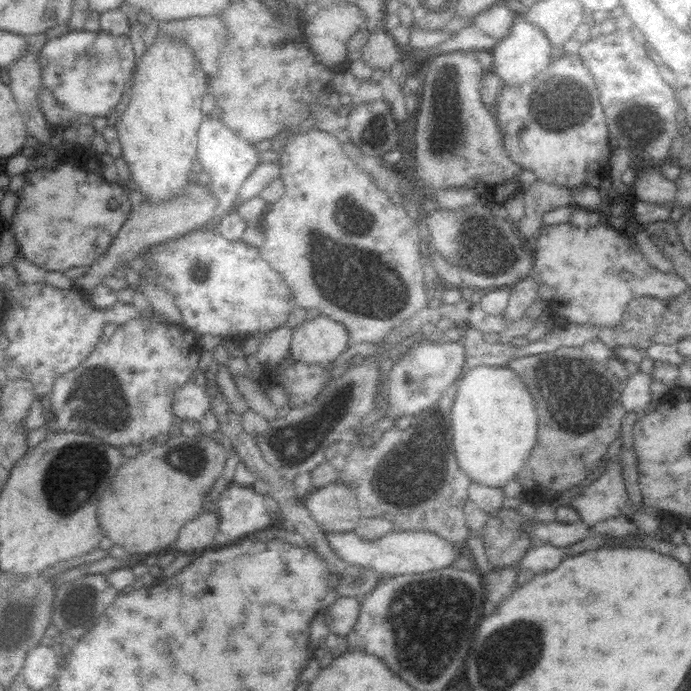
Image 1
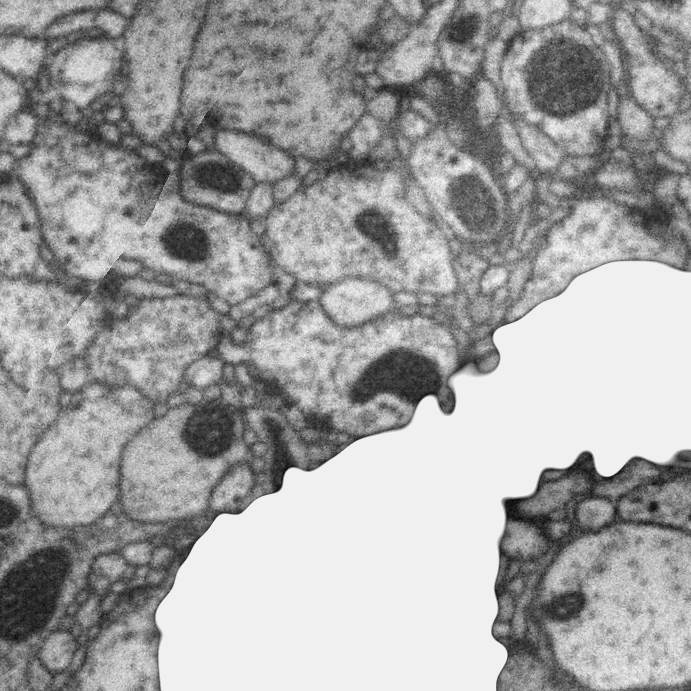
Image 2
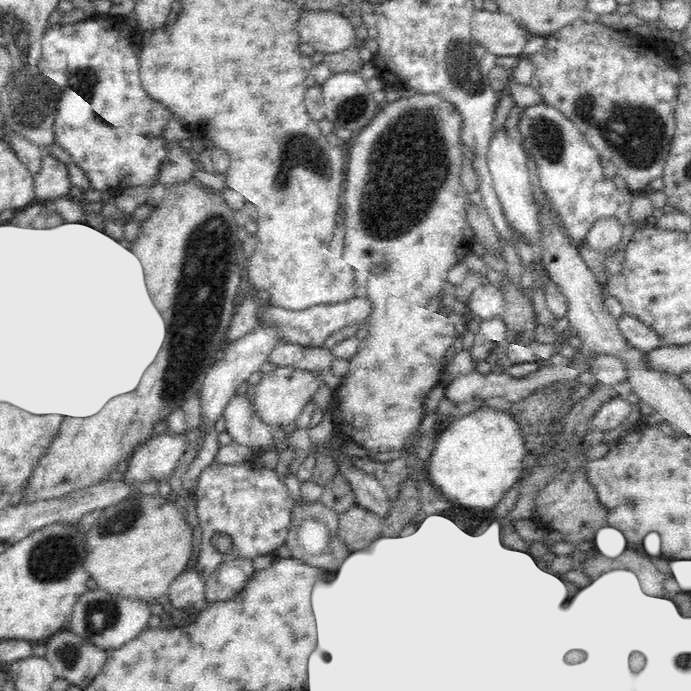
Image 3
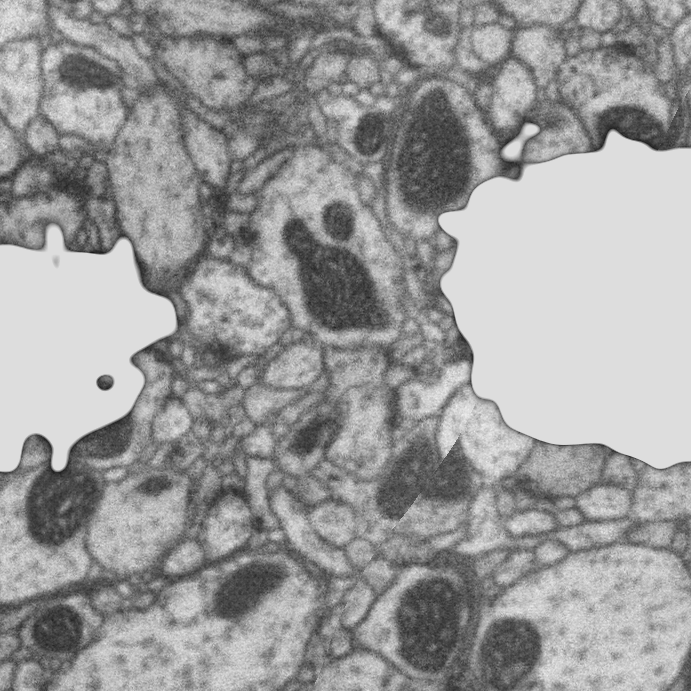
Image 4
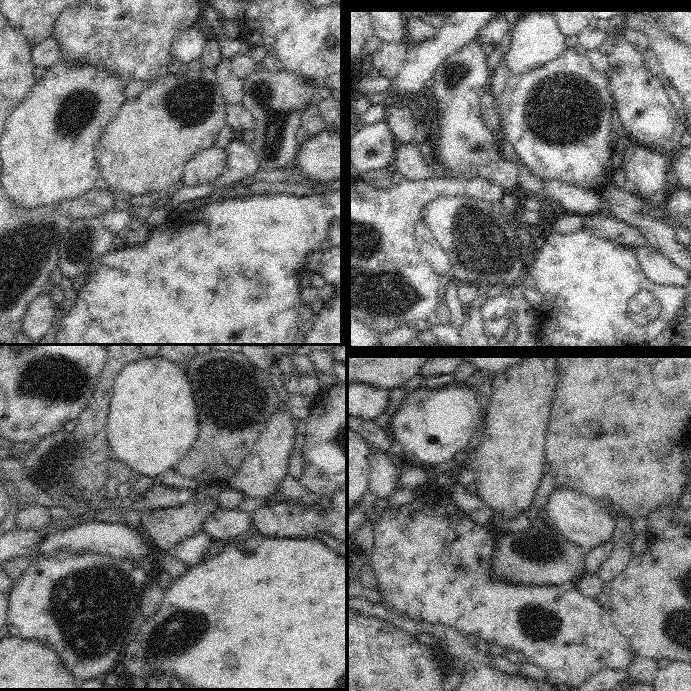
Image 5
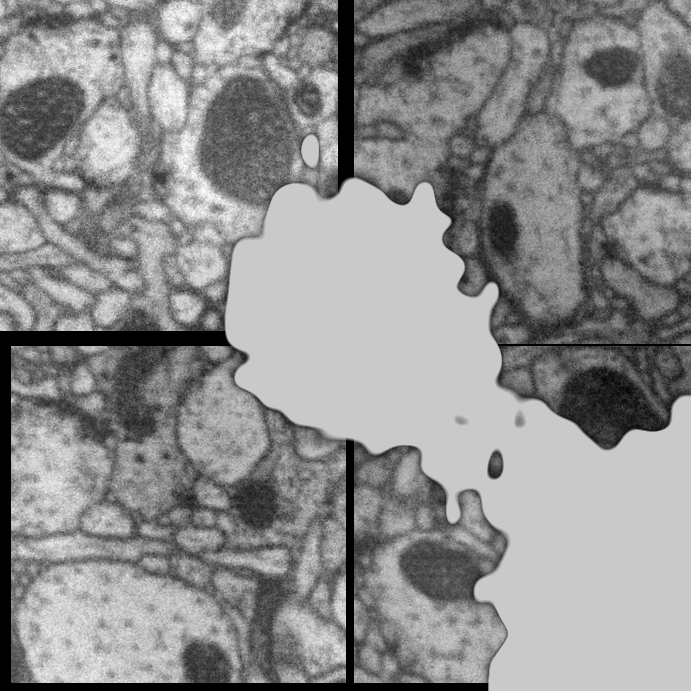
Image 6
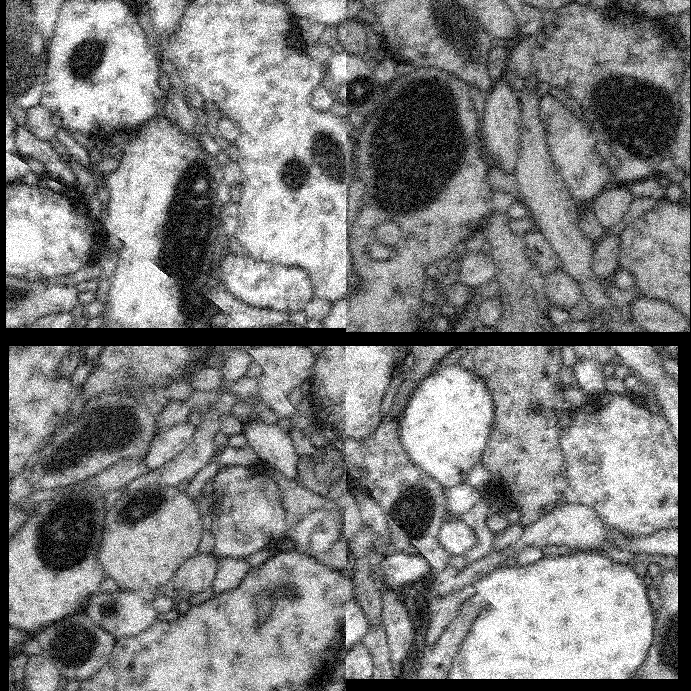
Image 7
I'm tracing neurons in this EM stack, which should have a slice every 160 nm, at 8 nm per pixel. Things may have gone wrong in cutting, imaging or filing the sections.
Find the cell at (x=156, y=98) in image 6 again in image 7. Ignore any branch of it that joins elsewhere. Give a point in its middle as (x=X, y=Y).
(x=502, y=122)

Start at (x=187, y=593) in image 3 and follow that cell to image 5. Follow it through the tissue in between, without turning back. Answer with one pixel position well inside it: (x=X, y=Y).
(x=208, y=165)

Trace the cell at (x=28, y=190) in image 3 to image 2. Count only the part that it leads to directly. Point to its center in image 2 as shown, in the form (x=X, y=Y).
(x=1, y=97)

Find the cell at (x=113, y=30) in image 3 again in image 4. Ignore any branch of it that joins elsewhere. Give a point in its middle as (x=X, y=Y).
(x=83, y=90)

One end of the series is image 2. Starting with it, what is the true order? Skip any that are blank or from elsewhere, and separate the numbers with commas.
2, 5, 1, 4, 6, 7, 3

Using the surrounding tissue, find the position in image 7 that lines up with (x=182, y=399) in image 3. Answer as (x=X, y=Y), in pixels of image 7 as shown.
(x=186, y=399)

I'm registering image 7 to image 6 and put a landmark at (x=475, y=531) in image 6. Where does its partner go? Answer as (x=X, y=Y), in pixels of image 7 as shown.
(x=241, y=547)

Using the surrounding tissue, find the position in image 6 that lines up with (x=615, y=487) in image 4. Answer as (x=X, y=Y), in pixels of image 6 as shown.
(x=93, y=492)

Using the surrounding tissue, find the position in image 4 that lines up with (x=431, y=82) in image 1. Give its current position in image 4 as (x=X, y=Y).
(x=423, y=95)

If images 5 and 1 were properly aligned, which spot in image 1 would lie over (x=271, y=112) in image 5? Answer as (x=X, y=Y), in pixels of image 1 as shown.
(x=277, y=461)

